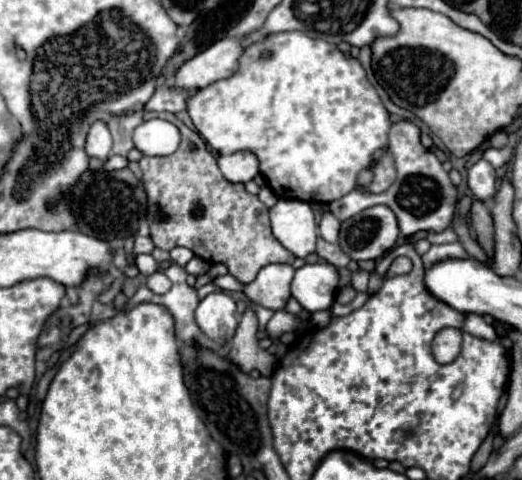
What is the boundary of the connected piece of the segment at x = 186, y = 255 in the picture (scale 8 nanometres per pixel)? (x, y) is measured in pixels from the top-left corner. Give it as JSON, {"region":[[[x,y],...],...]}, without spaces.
{"region":[[[176,246],[170,250],[170,258],[178,264],[178,266],[186,266],[186,262],[190,262],[194,258],[194,254],[188,250],[188,248],[182,248],[182,246]]]}

